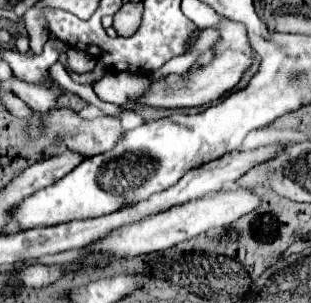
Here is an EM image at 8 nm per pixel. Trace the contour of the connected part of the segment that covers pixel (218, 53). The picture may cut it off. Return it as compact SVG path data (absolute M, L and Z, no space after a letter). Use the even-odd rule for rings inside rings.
M221 20L219 28L215 26L215 30L219 32L219 40L211 48L209 62L201 66L195 64L185 74L169 74L159 82L151 82L149 90L139 98L135 98L133 102L153 108L189 108L189 106L203 106L215 102L223 98L227 92L231 92L239 84L243 72L249 68L253 60L253 48L247 42L245 28L231 28L229 20Z

